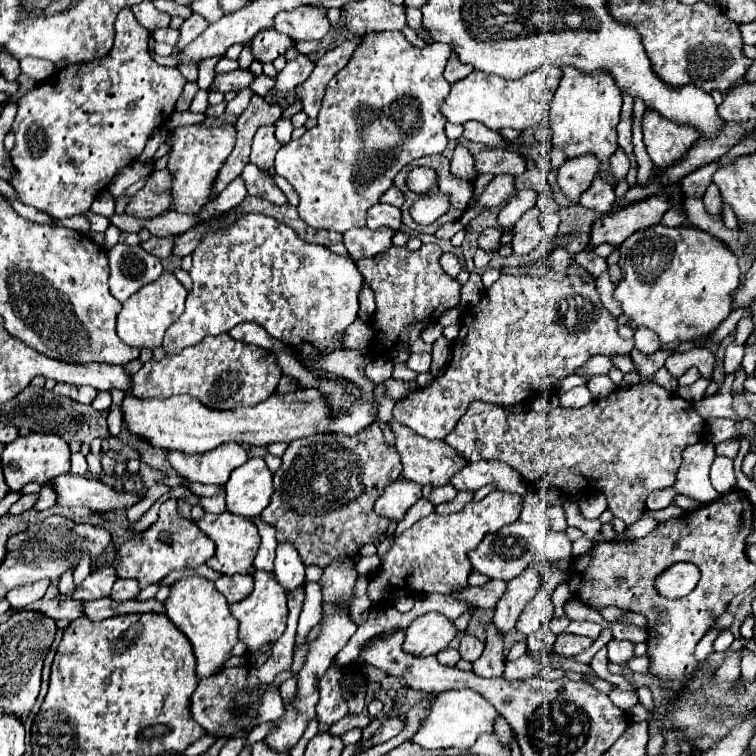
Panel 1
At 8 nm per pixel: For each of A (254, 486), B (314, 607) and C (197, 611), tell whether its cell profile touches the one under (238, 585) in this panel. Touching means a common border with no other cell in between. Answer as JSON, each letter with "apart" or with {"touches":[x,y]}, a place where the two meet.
{"A":"apart","B":"apart","C":{"touches":[221,593]}}

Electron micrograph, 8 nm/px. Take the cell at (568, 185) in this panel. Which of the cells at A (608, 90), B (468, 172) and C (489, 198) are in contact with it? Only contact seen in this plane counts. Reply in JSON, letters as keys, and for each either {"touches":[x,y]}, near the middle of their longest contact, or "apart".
{"A":{"touches":[585,154]},"B":"apart","C":"apart"}

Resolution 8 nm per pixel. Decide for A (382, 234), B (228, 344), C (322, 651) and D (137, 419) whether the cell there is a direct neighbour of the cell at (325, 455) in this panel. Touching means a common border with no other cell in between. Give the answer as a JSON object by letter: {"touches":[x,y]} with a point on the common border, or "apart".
{"A":"apart","B":"apart","C":{"touches":[337,558]},"D":{"touches":[333,433]}}

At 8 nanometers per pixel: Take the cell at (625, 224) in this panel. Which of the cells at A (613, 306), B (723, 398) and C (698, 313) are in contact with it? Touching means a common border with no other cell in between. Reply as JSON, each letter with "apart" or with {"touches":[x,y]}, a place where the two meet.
{"A":"apart","B":"apart","C":{"touches":[639,230]}}

